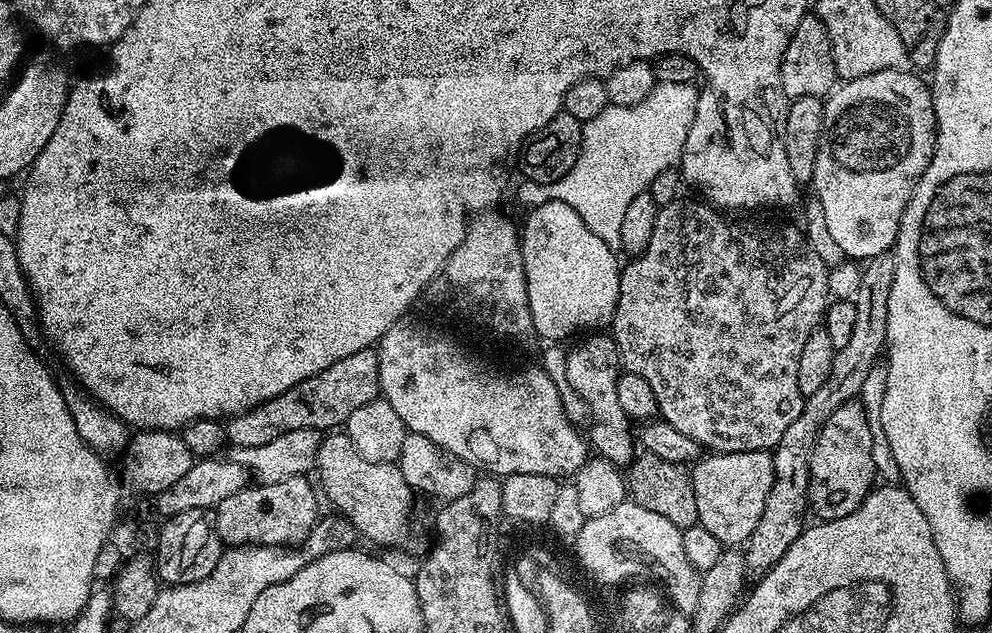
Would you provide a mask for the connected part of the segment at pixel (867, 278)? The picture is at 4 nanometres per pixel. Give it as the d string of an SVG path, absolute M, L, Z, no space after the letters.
M888 252L876 255L863 265L864 270L858 280L856 292L852 294L855 314L850 340L837 349L826 382L822 383L821 389L805 399L802 414L794 418L772 450L775 480L769 497L766 498L765 509L762 510L744 550L745 564L753 577L761 577L777 564L806 526L804 516L807 517L808 514L809 460L814 442L827 418L830 418L838 407L859 395L863 379L879 361L887 345L886 323L889 318L890 286L893 285L895 265L895 257Z

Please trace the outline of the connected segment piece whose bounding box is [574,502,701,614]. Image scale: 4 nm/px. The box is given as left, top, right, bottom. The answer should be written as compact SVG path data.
M625 502L606 510L606 514L587 517L582 530L574 538L575 559L588 564L589 568L604 580L614 580L626 572L651 573L656 584L672 599L671 607L683 614L691 614L698 606L698 590L701 573L690 566L682 547L682 529L674 526L662 514Z

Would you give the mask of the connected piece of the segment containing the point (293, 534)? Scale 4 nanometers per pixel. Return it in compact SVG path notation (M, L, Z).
M295 476L286 478L286 482L253 483L238 490L215 507L216 533L228 546L261 544L267 548L287 550L303 544L322 512L316 501L317 489L314 484L312 489L310 481L308 476Z

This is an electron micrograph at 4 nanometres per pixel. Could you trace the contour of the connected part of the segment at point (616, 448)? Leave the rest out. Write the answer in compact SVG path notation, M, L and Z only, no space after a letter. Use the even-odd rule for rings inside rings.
M588 334L581 344L576 344L566 352L566 382L570 382L570 386L574 386L574 390L578 390L578 394L586 402L591 419L596 419L596 425L592 428L592 436L590 435L590 444L599 455L604 456L617 466L627 466L634 459L634 451L632 452L632 444L634 448L634 434L630 432L630 421L622 410L621 404L618 402L618 378L622 371L620 363L620 353L616 350L616 342L611 335L596 336L600 334Z

